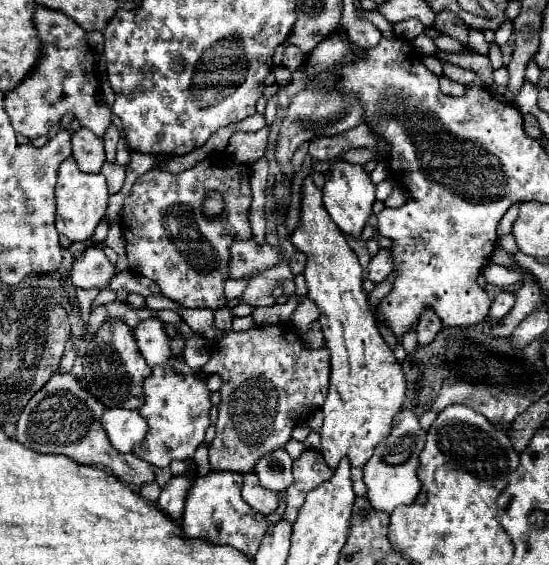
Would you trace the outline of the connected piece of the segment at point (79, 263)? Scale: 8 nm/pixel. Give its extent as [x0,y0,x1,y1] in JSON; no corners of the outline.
[71,247,117,289]

